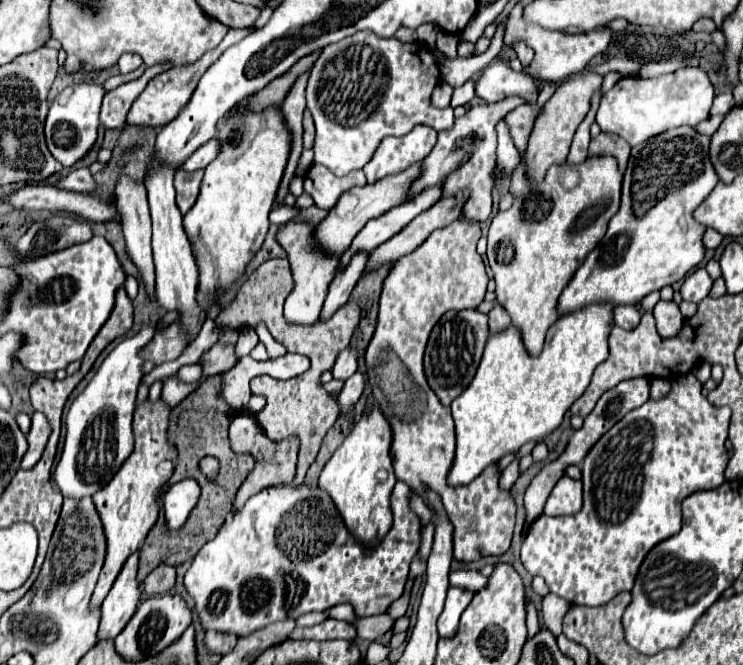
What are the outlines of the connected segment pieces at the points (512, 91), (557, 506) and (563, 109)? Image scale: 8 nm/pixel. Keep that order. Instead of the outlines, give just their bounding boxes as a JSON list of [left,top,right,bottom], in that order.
[[475,61,539,105],[543,477,581,517],[527,73,603,181]]

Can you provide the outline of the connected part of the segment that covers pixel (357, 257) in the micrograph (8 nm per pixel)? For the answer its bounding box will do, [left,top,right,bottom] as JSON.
[321,251,369,319]

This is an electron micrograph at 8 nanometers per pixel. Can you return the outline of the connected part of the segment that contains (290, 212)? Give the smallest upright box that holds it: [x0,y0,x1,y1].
[269,206,300,224]

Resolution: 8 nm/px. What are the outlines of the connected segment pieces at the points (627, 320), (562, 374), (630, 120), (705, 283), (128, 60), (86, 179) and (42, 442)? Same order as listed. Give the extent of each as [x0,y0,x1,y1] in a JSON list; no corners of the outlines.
[[615,305,641,329],[447,305,613,485],[595,67,713,147],[681,267,713,303],[119,53,143,75],[59,169,95,193],[21,413,51,469]]

